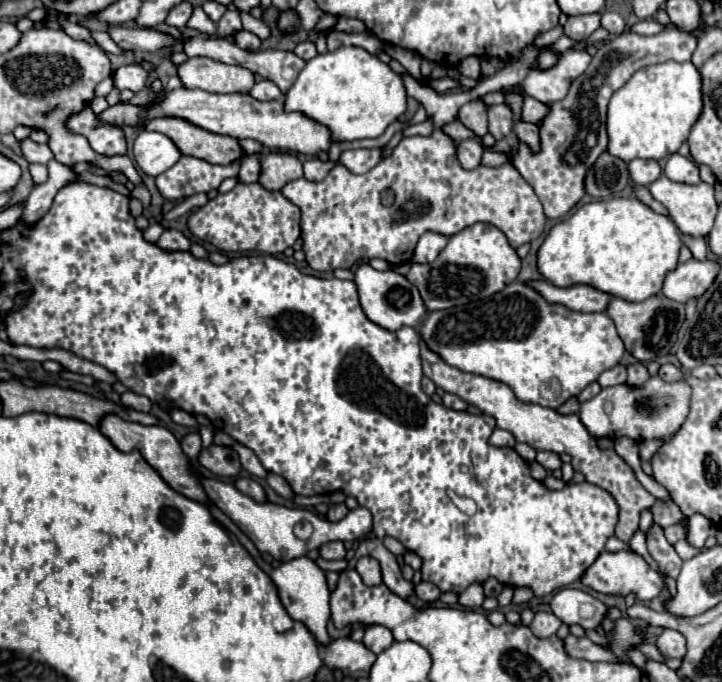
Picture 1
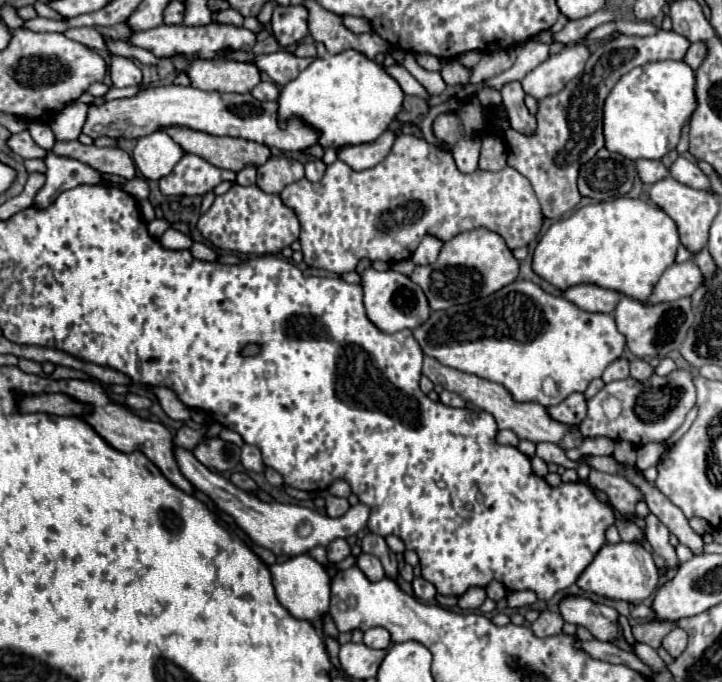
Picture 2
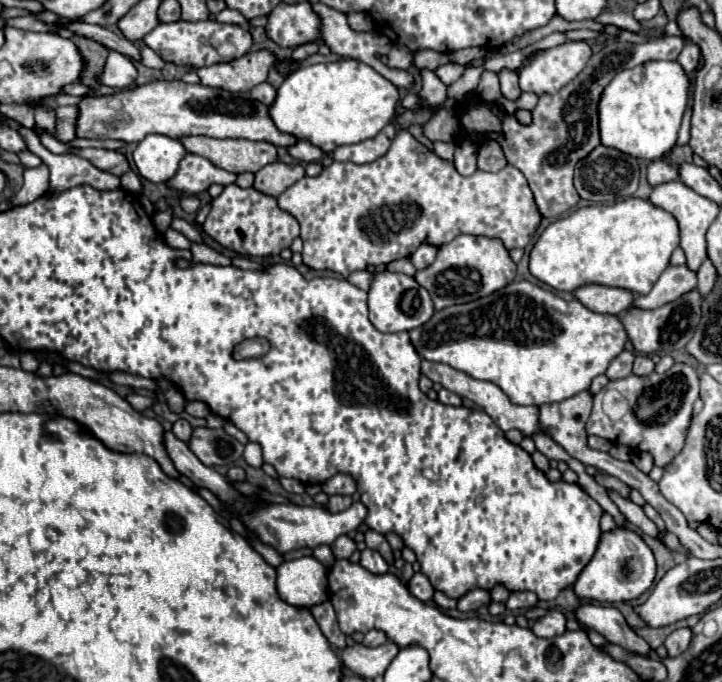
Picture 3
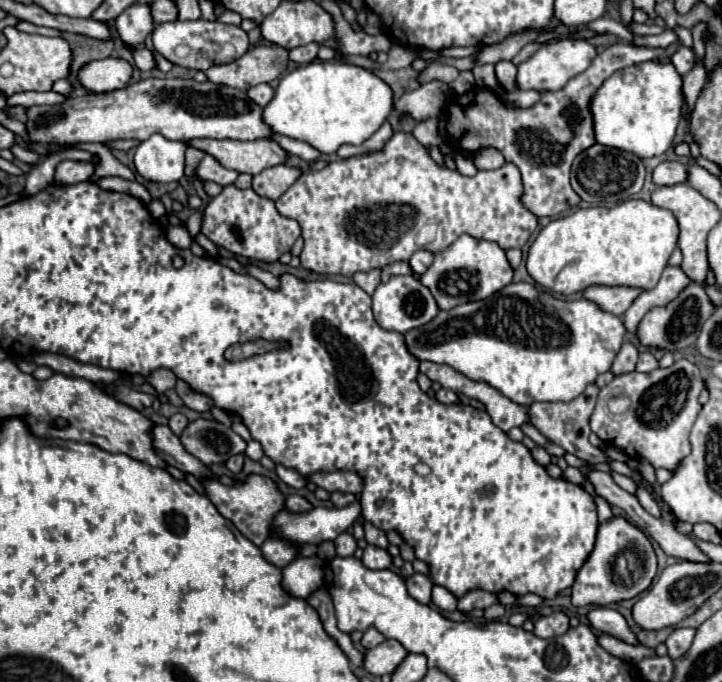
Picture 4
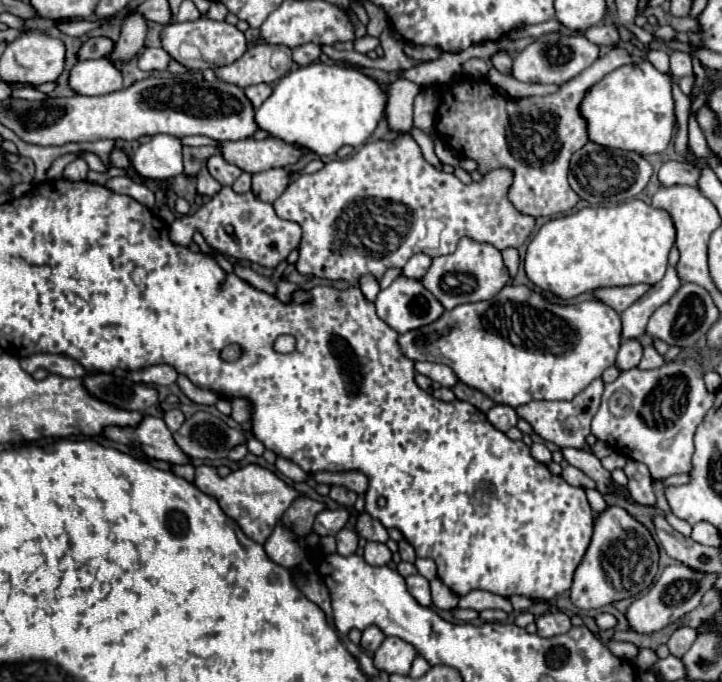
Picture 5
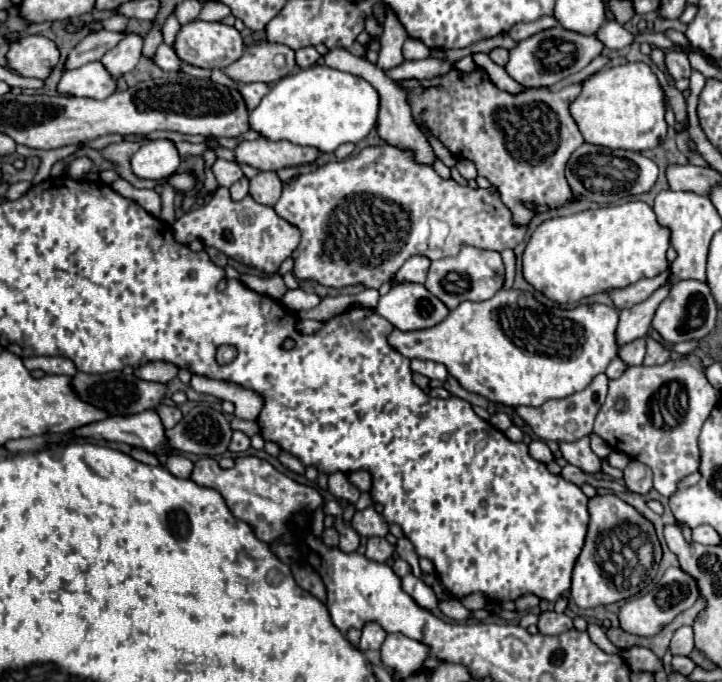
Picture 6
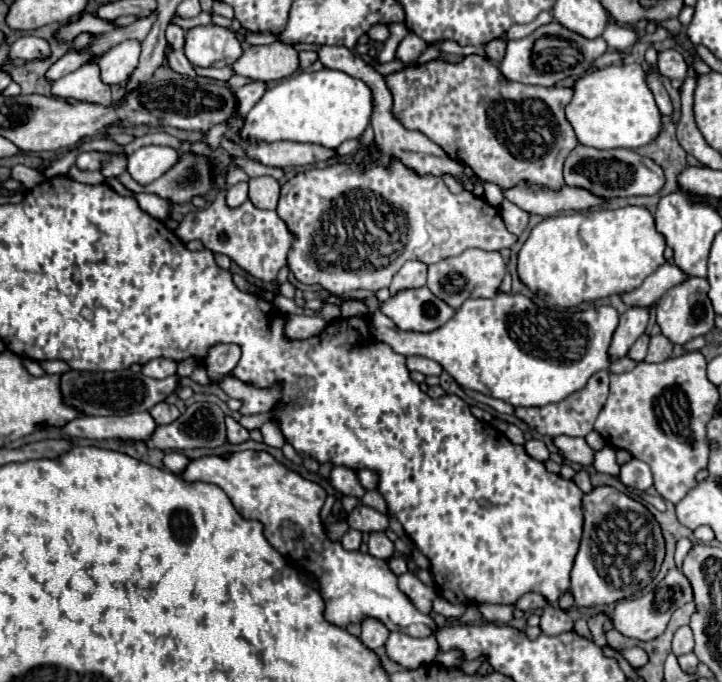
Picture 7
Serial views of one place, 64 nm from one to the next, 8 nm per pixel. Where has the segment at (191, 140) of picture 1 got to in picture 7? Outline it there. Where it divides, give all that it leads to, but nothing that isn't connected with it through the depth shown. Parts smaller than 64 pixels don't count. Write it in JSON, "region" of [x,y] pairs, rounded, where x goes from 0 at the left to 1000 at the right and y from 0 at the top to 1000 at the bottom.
{"region":[[[343,208],[338,217],[341,229],[352,238],[363,238],[366,243],[429,243],[438,238],[449,238],[457,229],[465,229],[463,220],[454,220],[440,211],[413,211],[413,208]]]}

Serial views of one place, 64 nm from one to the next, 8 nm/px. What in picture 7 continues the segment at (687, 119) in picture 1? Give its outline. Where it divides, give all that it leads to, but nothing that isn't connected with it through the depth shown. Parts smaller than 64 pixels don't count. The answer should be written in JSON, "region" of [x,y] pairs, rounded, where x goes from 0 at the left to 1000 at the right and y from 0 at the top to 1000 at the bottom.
{"region":[[[886,94],[839,97],[809,109],[798,126],[784,173],[809,214],[820,217],[886,217],[911,202],[917,194],[917,167],[895,120],[895,103]]]}

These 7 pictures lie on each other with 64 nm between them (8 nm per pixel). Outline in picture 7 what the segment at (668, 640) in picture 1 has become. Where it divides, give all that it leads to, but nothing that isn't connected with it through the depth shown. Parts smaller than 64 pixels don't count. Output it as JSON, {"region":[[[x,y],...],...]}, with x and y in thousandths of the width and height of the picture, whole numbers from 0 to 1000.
{"region":[[[945,918],[931,938],[931,959],[934,962],[945,962],[961,953],[961,935],[958,935],[958,924],[956,918]]]}

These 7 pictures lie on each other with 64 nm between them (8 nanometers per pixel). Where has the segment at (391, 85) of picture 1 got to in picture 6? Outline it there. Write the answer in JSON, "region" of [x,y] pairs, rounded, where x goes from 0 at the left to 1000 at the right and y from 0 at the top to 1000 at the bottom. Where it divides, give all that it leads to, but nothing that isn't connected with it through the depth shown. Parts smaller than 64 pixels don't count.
{"region":[[[435,94],[385,117],[363,144],[360,155],[346,164],[346,185],[374,205],[399,205],[457,226],[471,211],[496,211],[504,205],[521,185],[524,158],[524,135],[504,114]]]}

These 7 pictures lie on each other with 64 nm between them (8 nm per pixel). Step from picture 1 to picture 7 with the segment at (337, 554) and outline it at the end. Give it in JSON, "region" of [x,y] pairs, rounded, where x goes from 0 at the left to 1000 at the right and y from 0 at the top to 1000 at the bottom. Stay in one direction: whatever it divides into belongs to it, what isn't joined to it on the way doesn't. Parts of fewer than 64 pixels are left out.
{"region":[[[482,777],[476,786],[474,786],[474,801],[479,804],[479,806],[496,806],[499,804],[499,795],[501,795],[501,783],[496,780],[496,777]]]}

